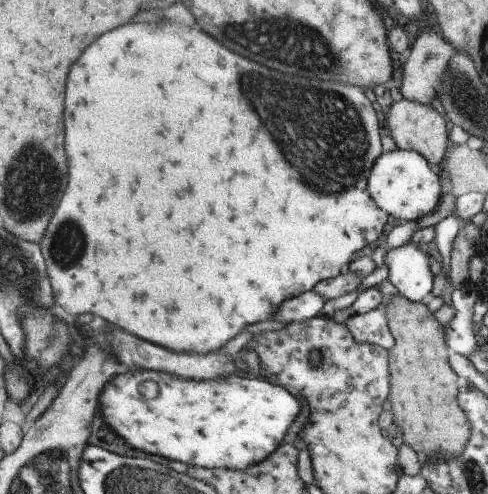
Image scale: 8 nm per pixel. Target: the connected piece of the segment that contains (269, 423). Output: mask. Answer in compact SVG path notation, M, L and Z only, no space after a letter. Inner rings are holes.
M154 370L128 372L120 384L114 378L102 400L108 424L130 446L207 469L246 470L269 459L284 444L300 412L290 390L264 378L186 380ZM146 380L158 382L158 398L146 396Z

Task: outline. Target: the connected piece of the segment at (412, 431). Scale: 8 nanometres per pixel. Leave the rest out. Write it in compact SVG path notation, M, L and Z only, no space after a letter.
M402 295L391 296L391 299L384 306L384 313L386 315L388 326L392 336L395 340L395 345L389 350L389 400L391 404L391 411L393 414L393 423L402 429L402 436L404 443L410 445L417 454L419 454L421 461L424 463L426 461L445 461L450 457L455 457L463 452L464 445L468 442L471 435L471 426L469 418L466 413L460 408L457 401L457 396L459 393L459 387L461 385L460 378L454 373L454 370L450 367L448 363L449 348L447 345L447 334L445 333L444 326L434 317L434 313L426 306L426 302L412 302Z

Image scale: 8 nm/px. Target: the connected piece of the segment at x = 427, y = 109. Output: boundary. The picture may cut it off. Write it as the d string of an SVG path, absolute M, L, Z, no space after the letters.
M402 98L393 102L386 114L381 114L381 120L384 132L392 137L398 149L415 150L429 164L440 164L444 160L451 125L440 109Z

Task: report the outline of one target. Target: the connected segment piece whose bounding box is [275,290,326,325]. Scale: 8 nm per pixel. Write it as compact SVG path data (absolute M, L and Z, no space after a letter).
M313 290L299 294L298 297L291 298L281 306L279 313L275 314L275 320L284 322L286 325L307 321L320 315L320 310L325 303L321 295Z

